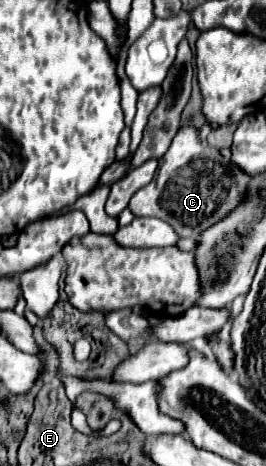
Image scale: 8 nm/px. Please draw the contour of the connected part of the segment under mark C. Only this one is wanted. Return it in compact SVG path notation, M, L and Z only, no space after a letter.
M186 125L176 133L170 149L160 159L154 181L136 193L128 207L136 217L158 217L170 223L180 237L198 237L202 229L220 221L240 205L242 197L246 197L248 179L250 177L226 161L218 149L200 143L198 131Z

